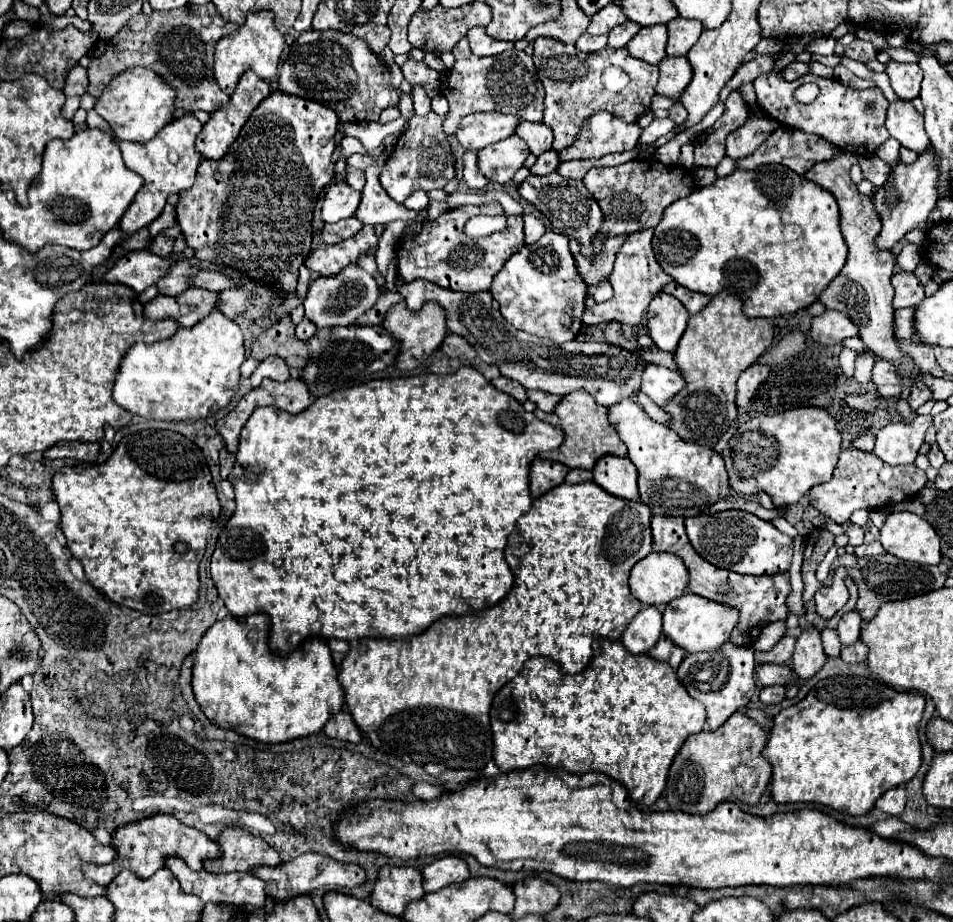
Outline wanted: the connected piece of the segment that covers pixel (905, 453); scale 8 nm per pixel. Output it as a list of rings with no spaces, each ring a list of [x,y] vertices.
[[[920,415],[912,423],[886,425],[876,433],[876,445],[872,453],[888,465],[914,463],[930,425],[932,415]]]

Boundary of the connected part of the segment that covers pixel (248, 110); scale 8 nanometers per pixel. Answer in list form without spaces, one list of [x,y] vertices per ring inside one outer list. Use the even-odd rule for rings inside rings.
[[[246,71],[240,81],[238,81],[238,87],[236,91],[232,93],[228,105],[220,107],[218,111],[214,111],[208,119],[208,123],[204,123],[202,131],[198,133],[196,137],[196,151],[204,157],[204,159],[222,159],[224,153],[228,151],[228,147],[236,141],[240,129],[244,127],[244,123],[248,121],[248,117],[252,115],[252,111],[260,105],[260,101],[264,101],[268,95],[272,93],[272,87],[268,81],[264,81],[262,77],[258,77],[256,73],[252,71]]]

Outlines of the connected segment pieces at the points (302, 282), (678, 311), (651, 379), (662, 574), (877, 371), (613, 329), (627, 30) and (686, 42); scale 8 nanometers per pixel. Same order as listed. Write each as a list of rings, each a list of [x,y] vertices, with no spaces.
[[[302,265],[299,269],[298,289],[296,289],[296,293],[298,293],[298,299],[300,299],[300,301],[304,301],[306,291],[308,291],[308,285],[310,285],[310,271],[308,271],[308,268],[305,265]]]
[[[658,293],[648,305],[648,335],[662,351],[676,351],[686,323],[688,311],[672,295]]]
[[[648,365],[642,375],[642,393],[650,397],[658,407],[666,407],[666,403],[684,389],[686,381],[678,371],[670,371],[660,365]]]
[[[650,553],[630,571],[630,591],[644,605],[666,605],[684,595],[688,569],[672,553]]]
[[[876,361],[874,369],[872,369],[871,381],[874,385],[896,385],[900,384],[900,375],[896,365],[892,365],[890,361]]]
[[[612,321],[604,327],[604,339],[612,345],[624,345],[624,337],[622,337],[622,329],[618,321]]]
[[[626,21],[624,25],[614,27],[614,29],[608,33],[608,47],[612,47],[612,49],[626,47],[626,43],[628,43],[638,31],[640,31],[640,25],[632,23],[632,21]]]
[[[676,17],[668,23],[668,55],[686,55],[688,49],[698,41],[702,33],[702,25],[696,19]]]

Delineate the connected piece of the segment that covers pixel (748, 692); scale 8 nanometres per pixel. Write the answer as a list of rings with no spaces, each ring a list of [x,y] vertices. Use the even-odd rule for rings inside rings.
[[[726,641],[720,649],[710,651],[710,653],[694,653],[688,655],[682,665],[676,671],[680,683],[686,687],[686,691],[698,699],[708,713],[708,727],[718,729],[720,725],[726,723],[726,719],[748,705],[756,691],[754,683],[754,647],[738,647]]]

